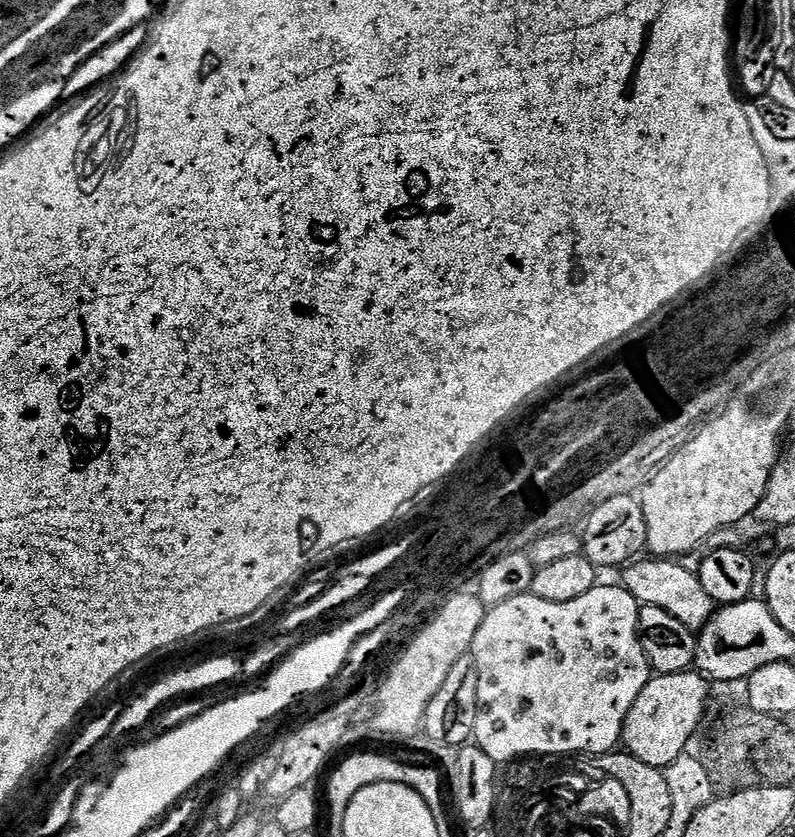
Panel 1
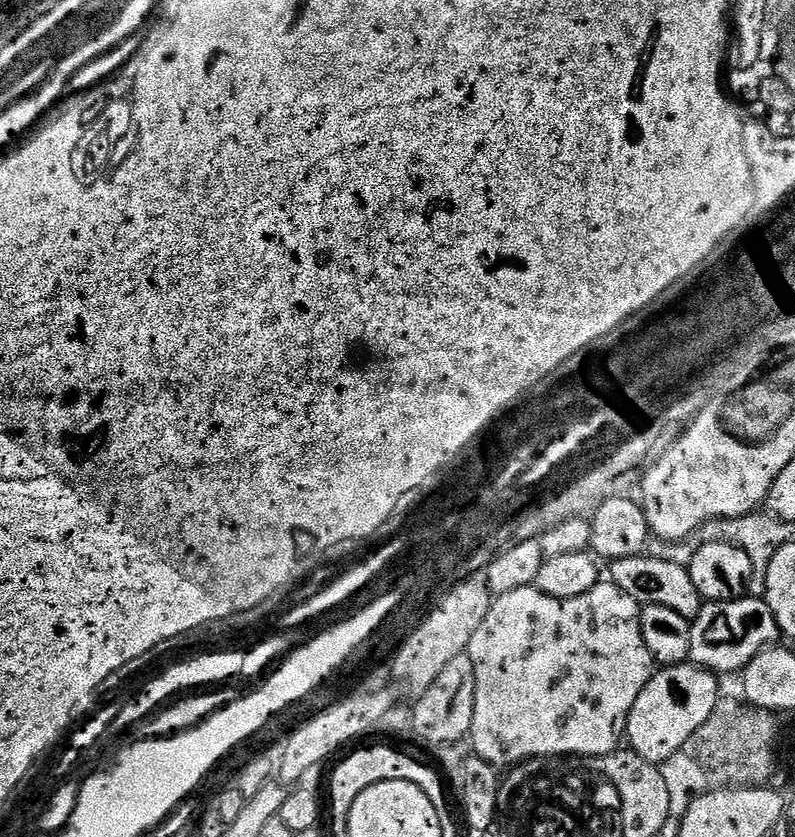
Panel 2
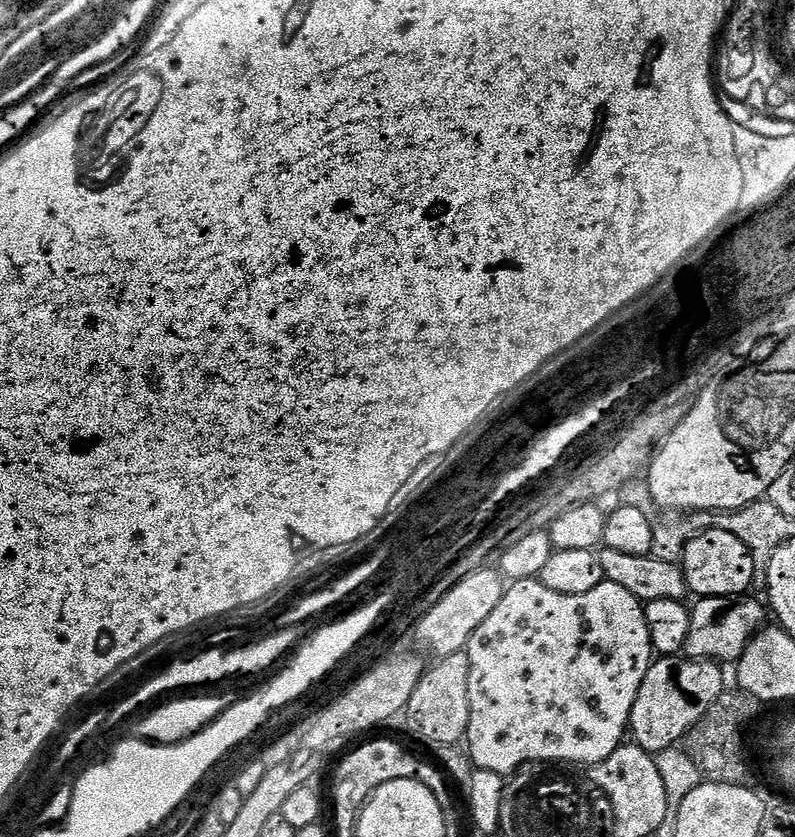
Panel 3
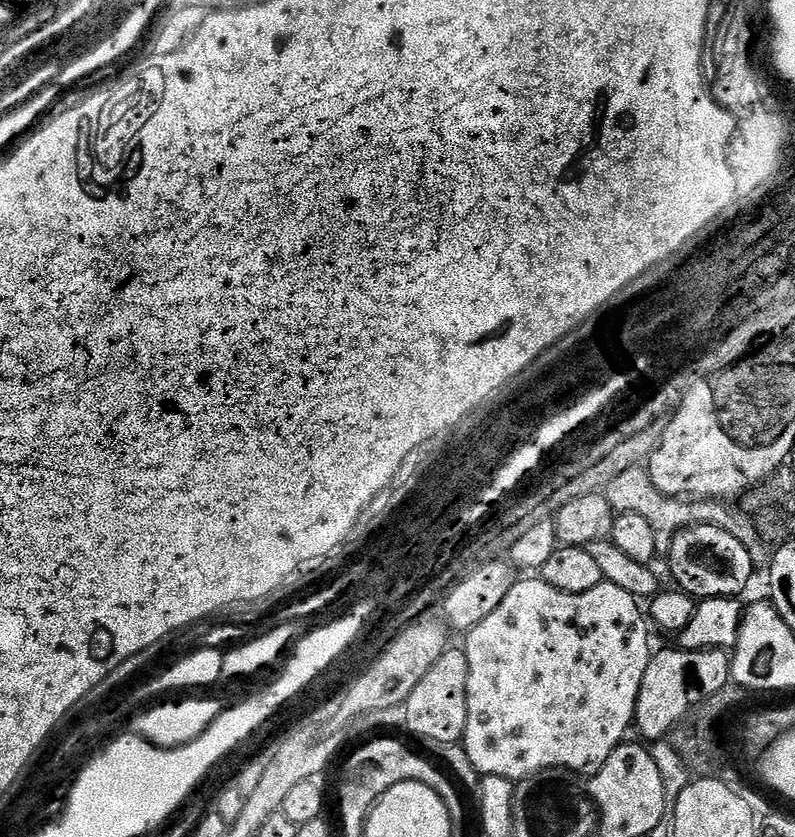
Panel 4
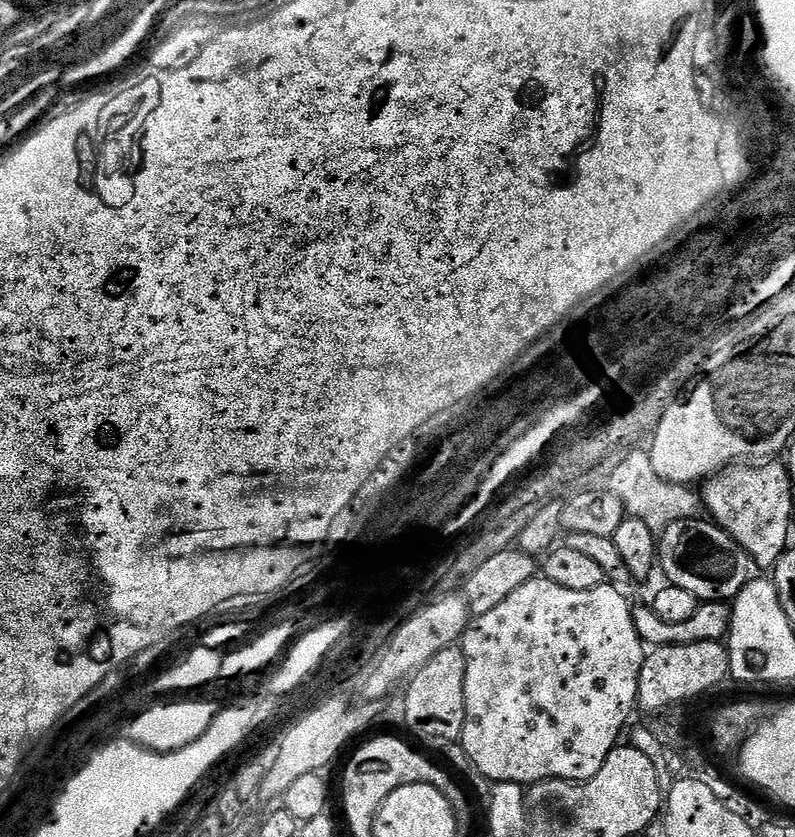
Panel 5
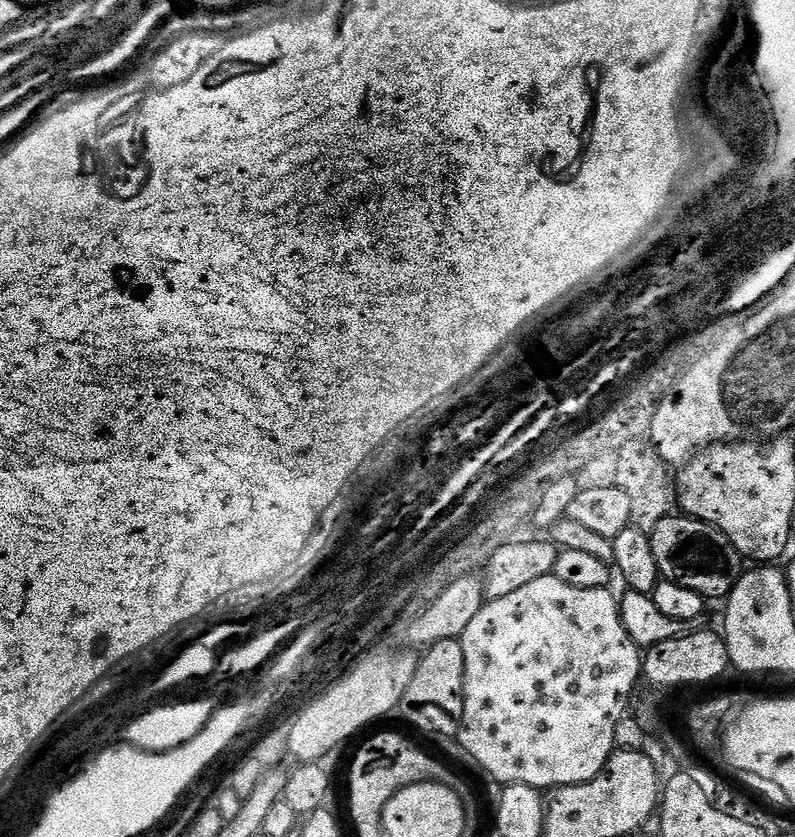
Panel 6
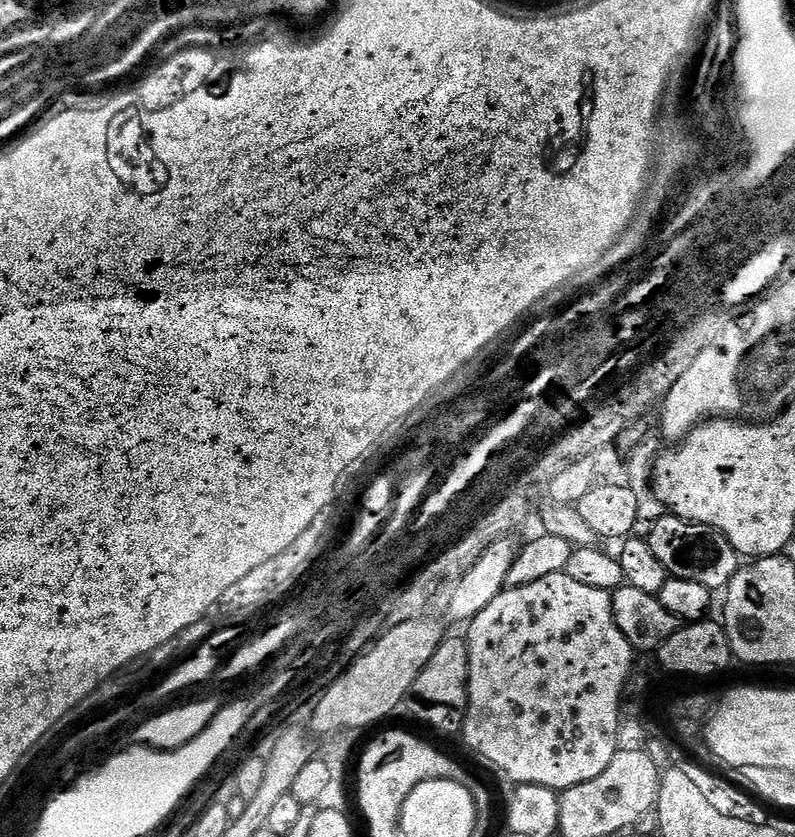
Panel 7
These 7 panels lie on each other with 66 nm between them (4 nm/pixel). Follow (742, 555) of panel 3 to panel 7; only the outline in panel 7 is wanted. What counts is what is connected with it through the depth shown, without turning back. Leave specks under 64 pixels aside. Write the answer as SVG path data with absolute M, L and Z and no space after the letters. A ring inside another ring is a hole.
M671 514L660 516L650 524L646 539L658 562L666 566L669 577L686 582L698 582L713 590L727 589L734 574L742 567L742 557L718 530L695 524Z

